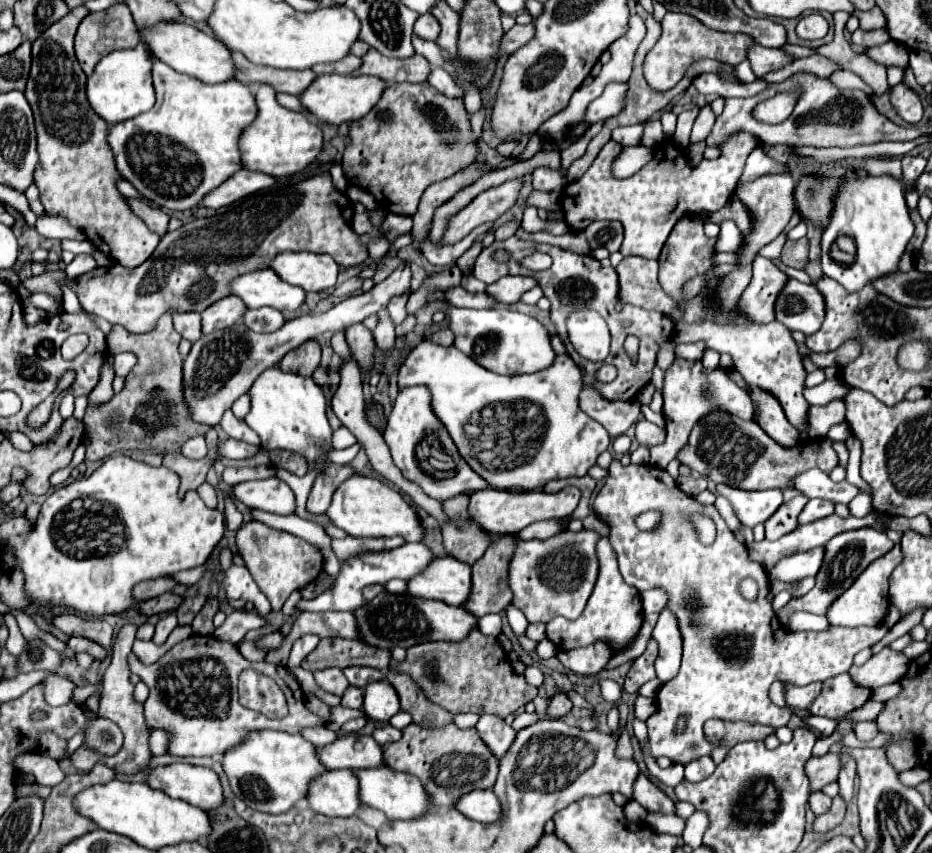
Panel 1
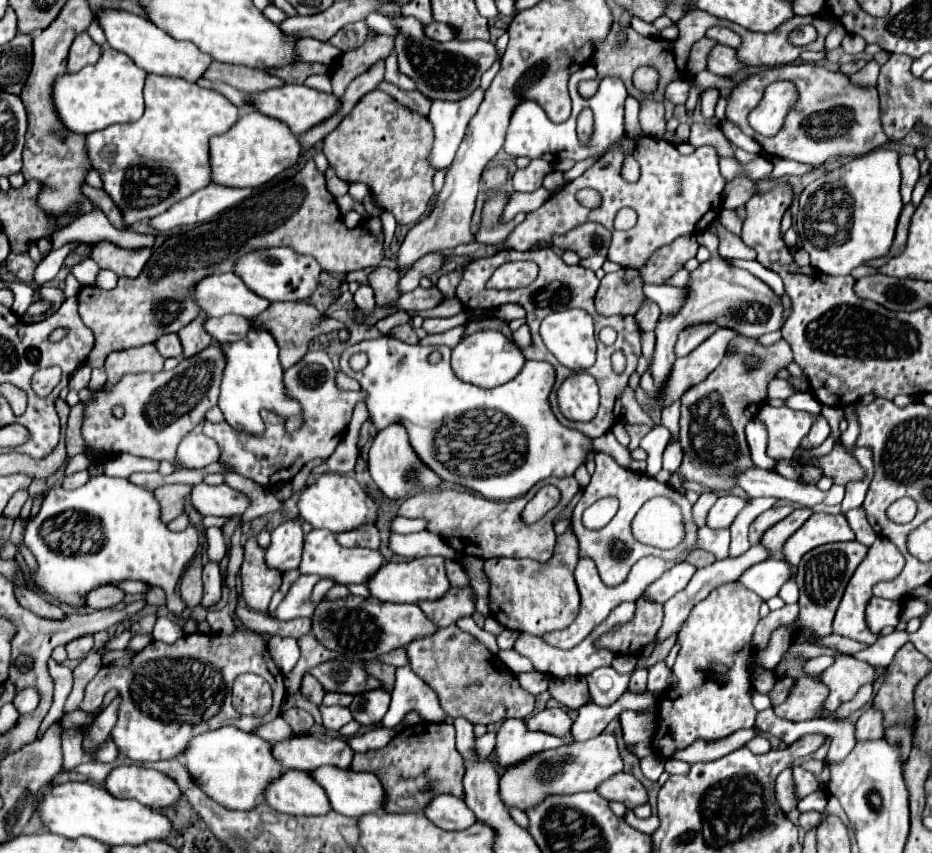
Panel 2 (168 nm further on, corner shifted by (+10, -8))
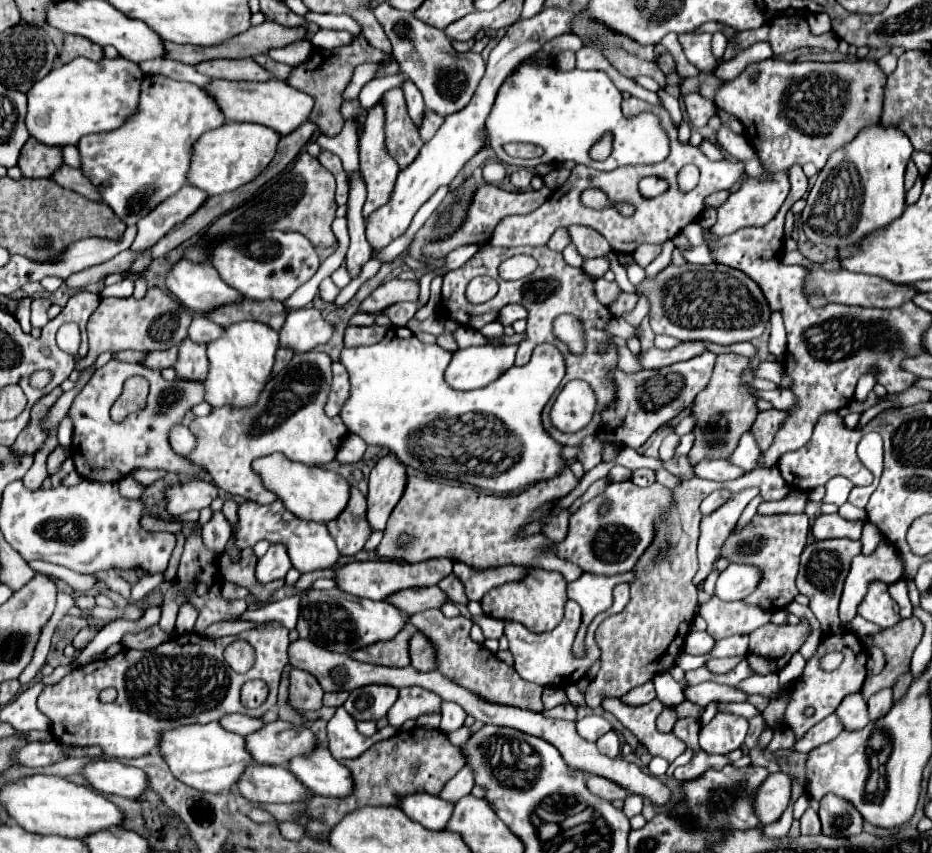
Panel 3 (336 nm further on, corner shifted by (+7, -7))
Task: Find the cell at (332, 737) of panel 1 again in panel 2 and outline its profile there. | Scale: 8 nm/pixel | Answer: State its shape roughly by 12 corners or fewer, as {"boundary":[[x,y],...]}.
{"boundary":[[282,720],[262,724],[254,730],[268,742],[292,738],[292,728]]}

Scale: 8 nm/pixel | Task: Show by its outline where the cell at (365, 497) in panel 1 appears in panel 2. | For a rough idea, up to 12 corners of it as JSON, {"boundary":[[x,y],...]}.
{"boundary":[[328,472],[300,492],[298,516],[340,534],[376,522],[352,476]]}

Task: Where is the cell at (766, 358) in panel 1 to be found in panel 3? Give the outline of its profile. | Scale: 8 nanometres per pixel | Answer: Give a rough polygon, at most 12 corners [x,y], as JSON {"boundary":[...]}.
{"boundary":[[621,317],[609,323],[607,331],[627,341],[635,337],[635,329]]}

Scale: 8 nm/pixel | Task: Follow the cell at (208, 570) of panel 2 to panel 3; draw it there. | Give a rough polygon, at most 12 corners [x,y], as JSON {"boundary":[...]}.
{"boundary":[[223,513],[201,527],[205,547],[219,557],[231,535]]}

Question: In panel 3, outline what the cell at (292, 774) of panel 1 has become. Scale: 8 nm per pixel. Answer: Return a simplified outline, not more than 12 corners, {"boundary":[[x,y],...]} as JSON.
{"boundary":[[219,723],[165,731],[179,781],[227,793],[253,763],[245,737]]}

